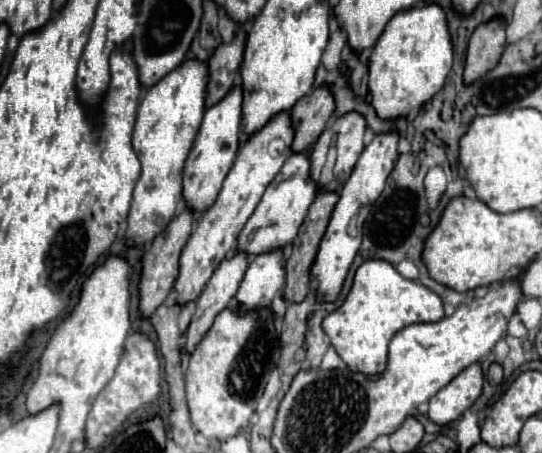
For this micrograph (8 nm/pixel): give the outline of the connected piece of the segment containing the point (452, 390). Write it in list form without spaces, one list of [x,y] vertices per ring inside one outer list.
[[[480,364],[462,370],[450,384],[430,398],[428,418],[436,424],[450,424],[460,418],[482,394],[484,374]]]

